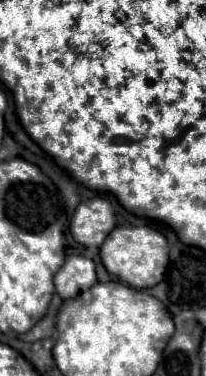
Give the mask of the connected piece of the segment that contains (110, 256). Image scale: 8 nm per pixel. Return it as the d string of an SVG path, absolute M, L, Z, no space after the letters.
M147 225L115 227L111 235L107 235L107 239L103 241L99 255L105 269L111 275L119 277L123 283L135 289L147 289L147 287L157 285L163 279L165 269L169 265L169 245L167 245L165 235Z

